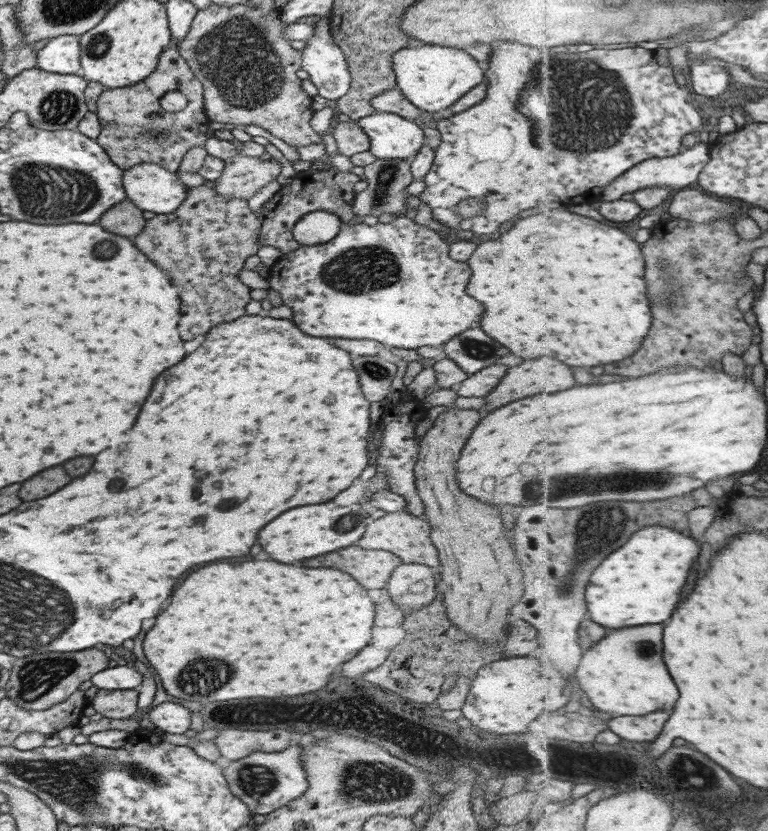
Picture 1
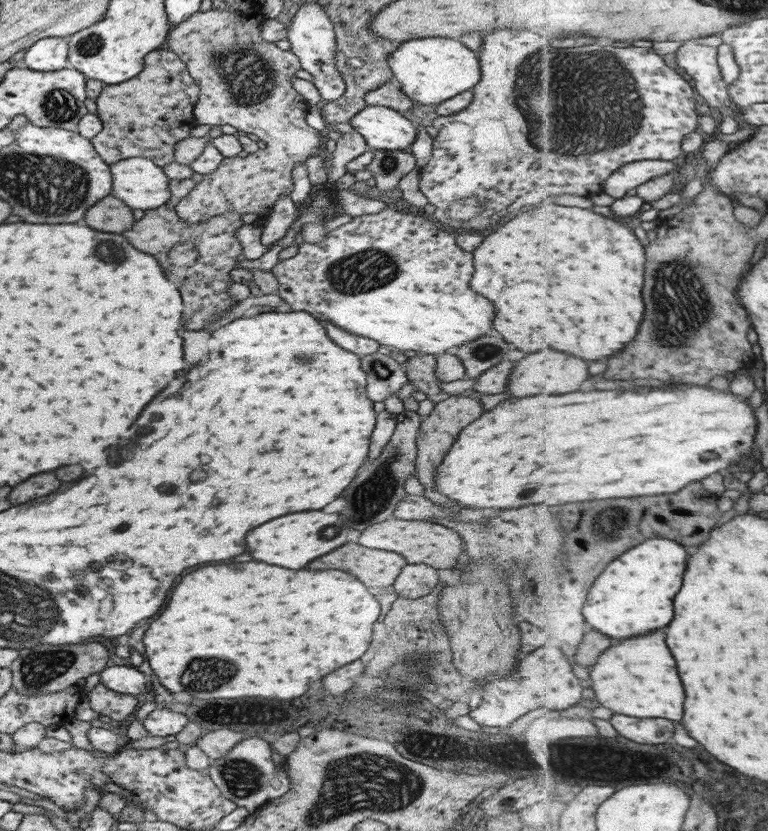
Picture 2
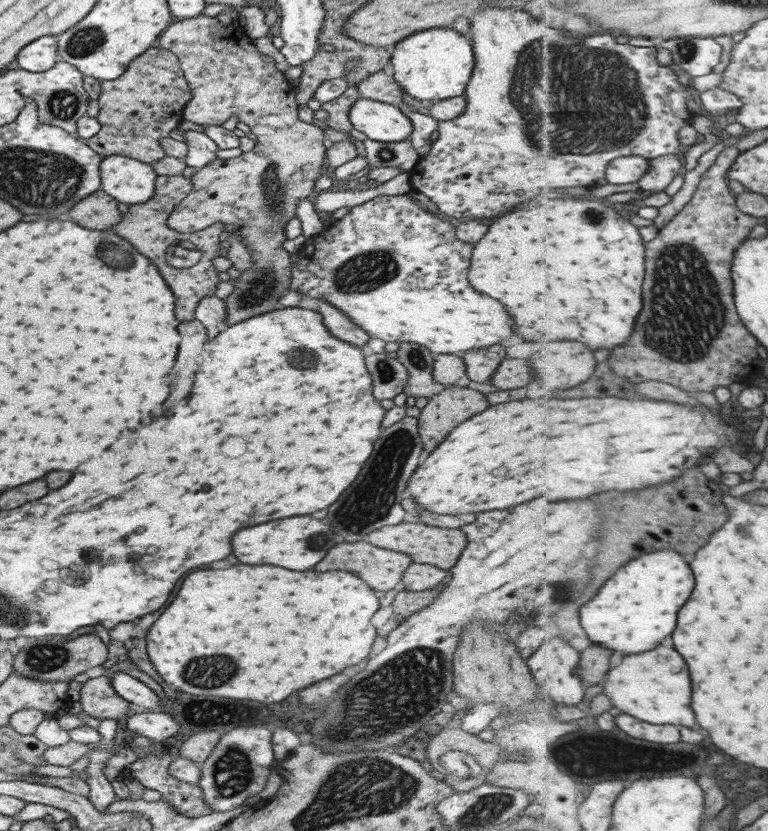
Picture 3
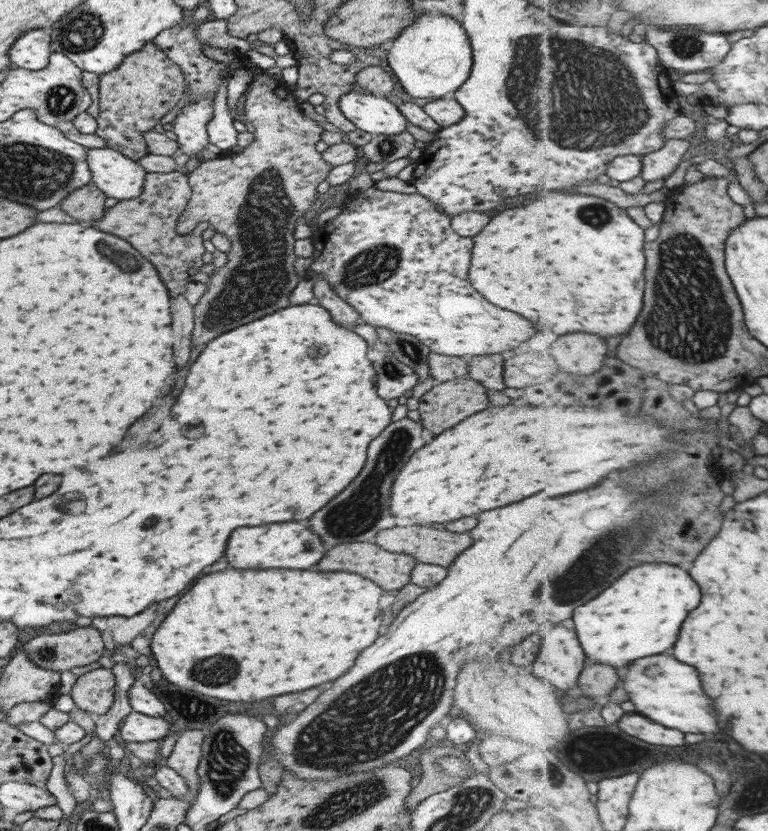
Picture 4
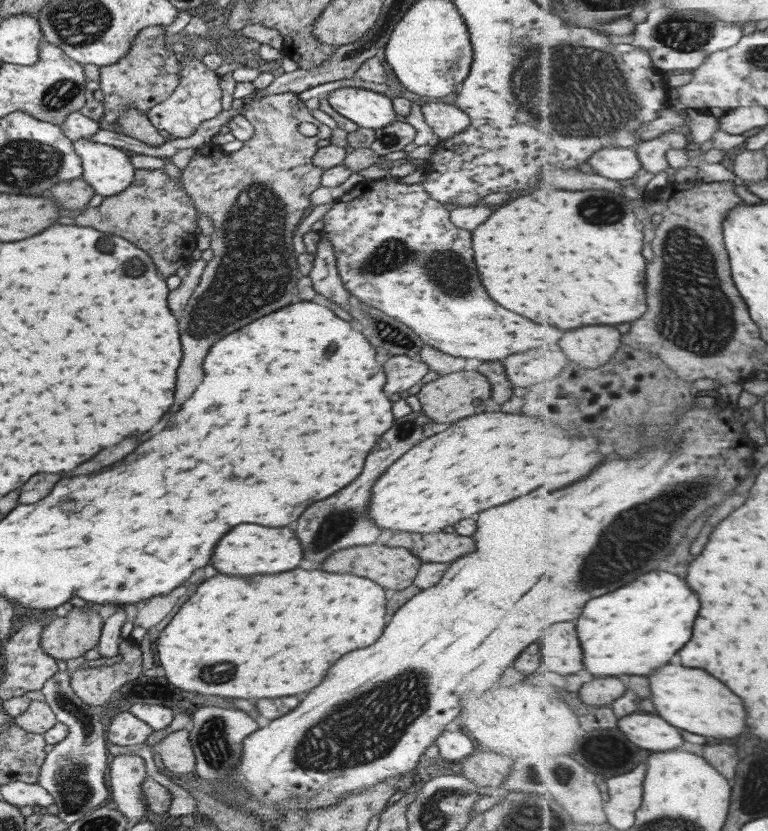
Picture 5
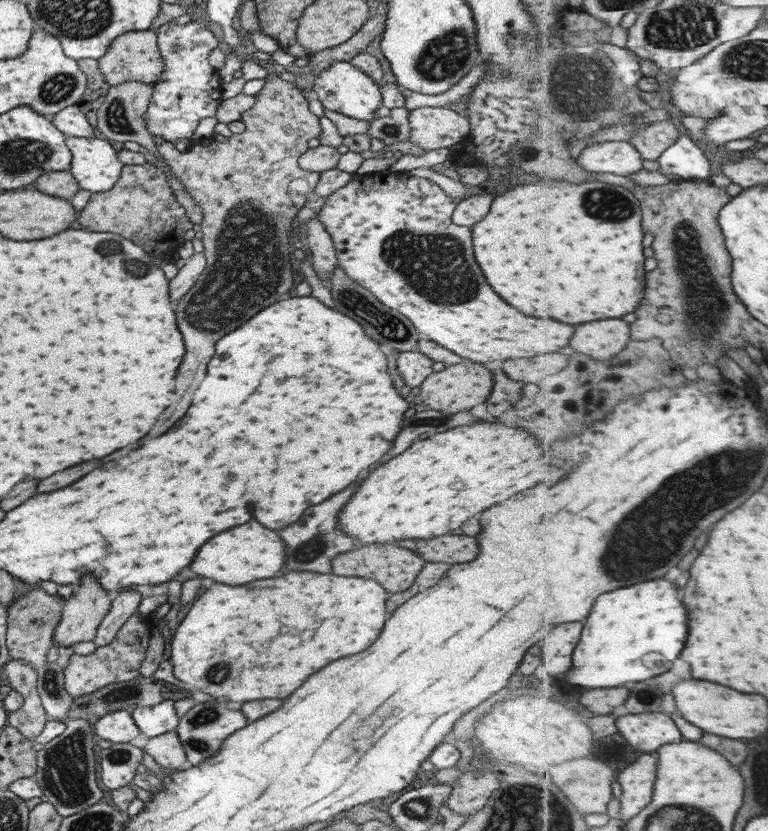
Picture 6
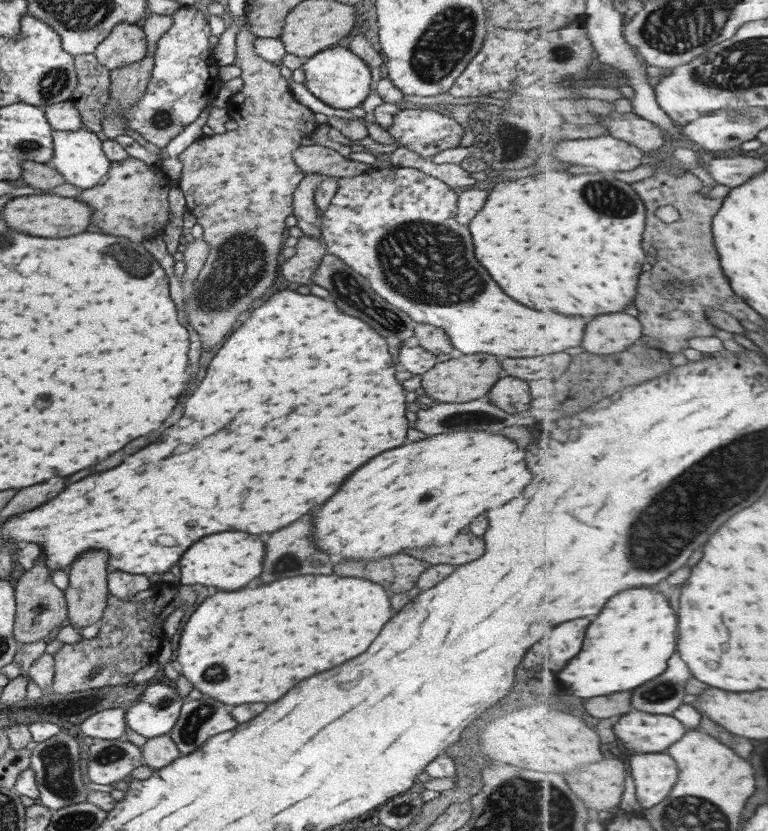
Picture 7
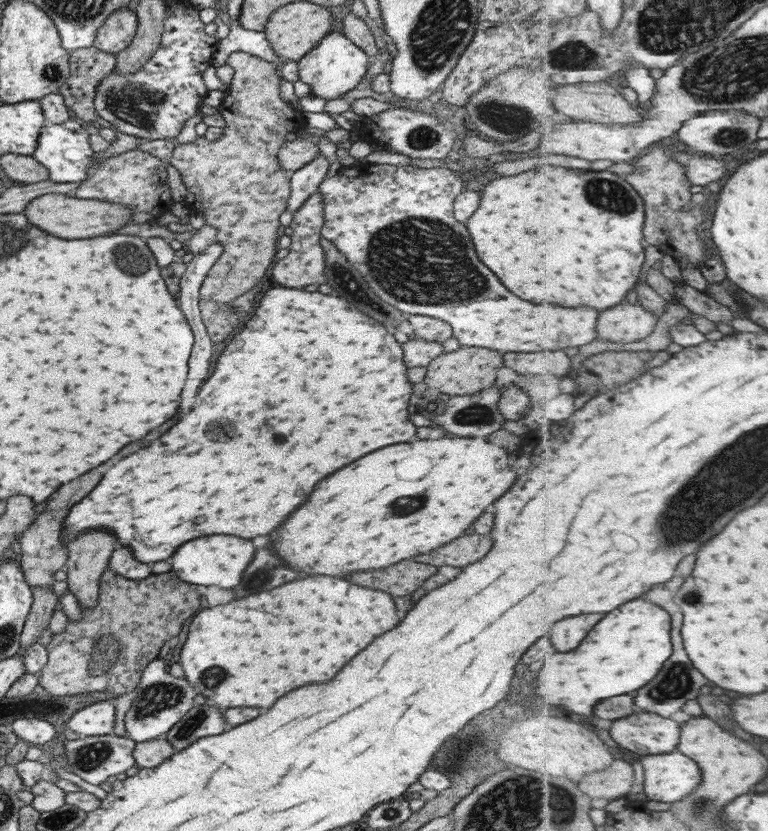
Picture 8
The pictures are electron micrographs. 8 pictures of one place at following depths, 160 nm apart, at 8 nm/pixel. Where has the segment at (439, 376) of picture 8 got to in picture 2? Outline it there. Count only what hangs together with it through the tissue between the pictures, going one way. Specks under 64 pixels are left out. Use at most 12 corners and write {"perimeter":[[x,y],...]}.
{"perimeter":[[462,394],[434,403],[417,431],[413,476],[422,495],[451,504],[434,489],[438,464],[481,404]]}

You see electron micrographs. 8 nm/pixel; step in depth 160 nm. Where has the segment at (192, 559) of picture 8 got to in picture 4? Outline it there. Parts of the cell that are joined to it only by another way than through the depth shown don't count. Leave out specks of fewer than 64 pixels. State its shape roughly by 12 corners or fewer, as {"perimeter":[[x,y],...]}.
{"perimeter":[[297,522],[235,528],[231,568],[297,568],[323,544]]}

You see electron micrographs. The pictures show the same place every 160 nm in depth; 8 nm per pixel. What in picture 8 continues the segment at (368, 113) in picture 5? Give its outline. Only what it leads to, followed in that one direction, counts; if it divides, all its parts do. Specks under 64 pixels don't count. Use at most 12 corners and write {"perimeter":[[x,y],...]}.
{"perimeter":[[327,31],[298,61],[298,79],[331,100],[357,87],[369,57]]}

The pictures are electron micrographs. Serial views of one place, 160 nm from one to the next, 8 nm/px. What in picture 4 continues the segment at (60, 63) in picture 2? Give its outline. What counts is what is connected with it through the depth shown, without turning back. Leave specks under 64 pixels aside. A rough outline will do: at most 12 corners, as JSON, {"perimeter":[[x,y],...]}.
{"perimeter":[[30,28],[9,47],[9,62],[41,70],[51,54],[49,28]]}

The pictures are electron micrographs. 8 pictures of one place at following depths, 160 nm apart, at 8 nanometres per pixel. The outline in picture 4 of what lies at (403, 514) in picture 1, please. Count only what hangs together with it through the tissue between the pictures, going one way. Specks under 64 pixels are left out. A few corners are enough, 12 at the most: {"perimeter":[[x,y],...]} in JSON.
{"perimeter":[[415,525],[381,530],[375,544],[417,563],[449,566],[467,534]]}

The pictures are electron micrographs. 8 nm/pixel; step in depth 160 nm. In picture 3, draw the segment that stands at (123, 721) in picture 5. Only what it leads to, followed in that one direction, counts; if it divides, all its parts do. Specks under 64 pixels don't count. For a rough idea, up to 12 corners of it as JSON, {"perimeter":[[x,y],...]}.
{"perimeter":[[133,710],[126,727],[164,745],[178,729],[164,712]]}

